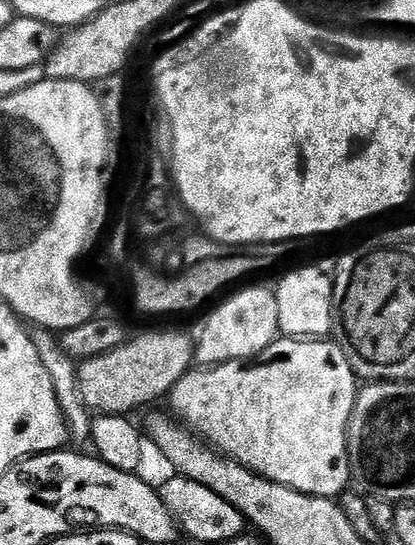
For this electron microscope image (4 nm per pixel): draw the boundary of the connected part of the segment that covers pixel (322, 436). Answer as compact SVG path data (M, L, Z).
M283 337L254 359L188 369L172 387L169 402L175 408L176 418L186 422L218 452L241 462L246 469L298 493L335 499L352 480L347 454L347 420L355 406L356 392L355 372L338 343L331 339Z

